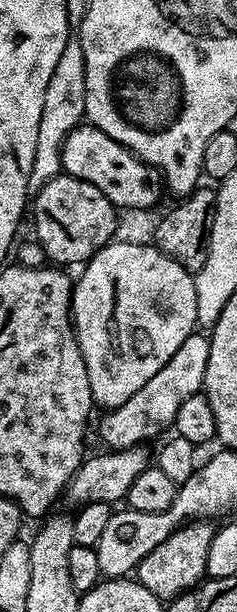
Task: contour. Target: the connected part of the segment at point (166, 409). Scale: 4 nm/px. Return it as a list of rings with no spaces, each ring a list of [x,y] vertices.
[[[195,334],[184,338],[180,350],[172,354],[172,358],[156,374],[156,378],[148,378],[124,406],[109,409],[102,420],[102,440],[105,447],[110,450],[122,448],[137,448],[145,445],[146,440],[153,436],[161,437],[165,428],[169,429],[176,418],[176,410],[180,410],[180,402],[192,394],[203,391],[206,383],[206,367],[208,366],[208,354],[210,353],[210,342],[205,335]]]

